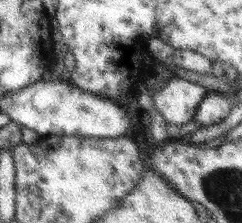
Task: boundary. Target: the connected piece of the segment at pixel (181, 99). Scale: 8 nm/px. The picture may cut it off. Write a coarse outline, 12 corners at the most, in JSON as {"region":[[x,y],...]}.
{"region":[[173,76],[157,94],[154,110],[169,124],[193,120],[209,93]]}

